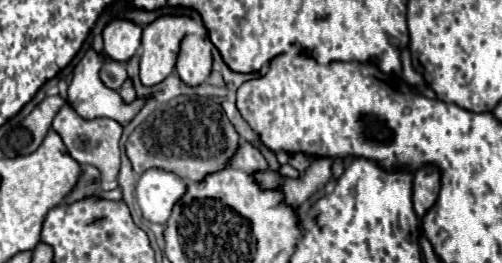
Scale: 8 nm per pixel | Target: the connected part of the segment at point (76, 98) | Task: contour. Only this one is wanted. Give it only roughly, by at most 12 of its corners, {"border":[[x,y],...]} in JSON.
{"border":[[88,50],[74,68],[68,104],[84,120],[126,126],[142,100],[124,104],[100,78],[102,56]]}

